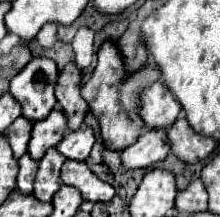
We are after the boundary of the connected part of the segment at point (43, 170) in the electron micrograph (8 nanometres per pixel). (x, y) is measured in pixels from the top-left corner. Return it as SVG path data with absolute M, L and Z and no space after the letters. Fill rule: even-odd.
M48 149L40 159L32 191L38 201L50 201L50 197L60 189L60 167L64 161L66 159L56 149Z

